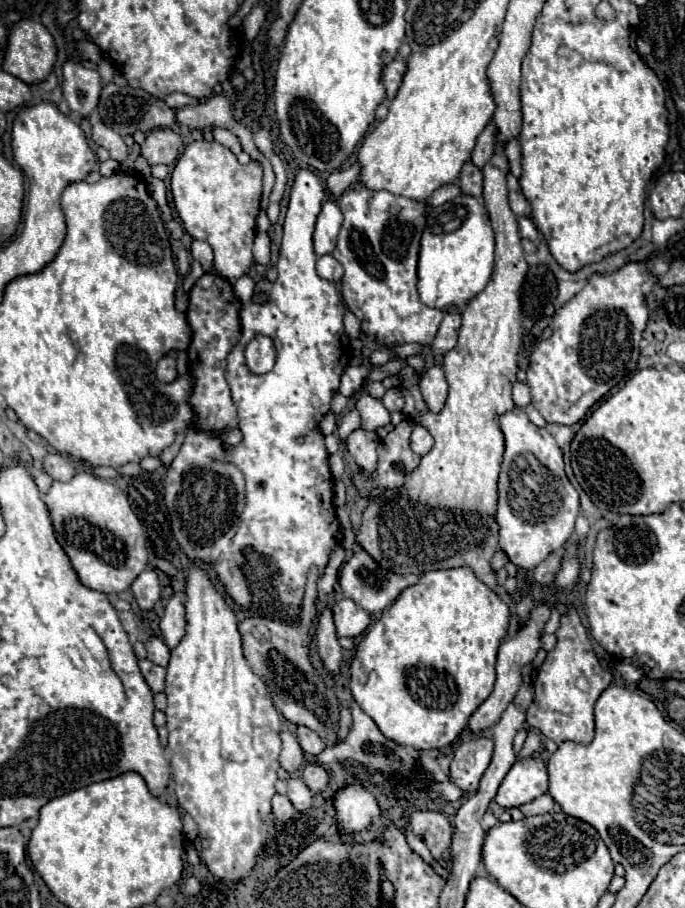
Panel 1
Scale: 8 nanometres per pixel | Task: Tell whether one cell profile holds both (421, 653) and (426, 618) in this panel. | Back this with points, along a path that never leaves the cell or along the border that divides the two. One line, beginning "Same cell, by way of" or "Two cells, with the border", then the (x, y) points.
Same cell, by way of (438, 646)

